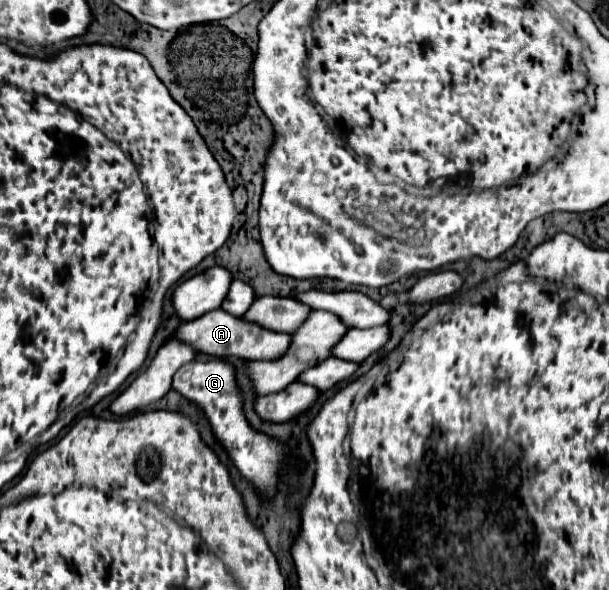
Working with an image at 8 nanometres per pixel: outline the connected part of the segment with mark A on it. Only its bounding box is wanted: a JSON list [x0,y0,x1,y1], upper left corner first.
[175,310,293,360]

